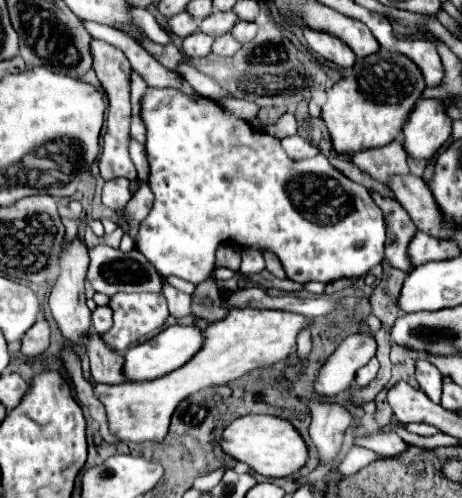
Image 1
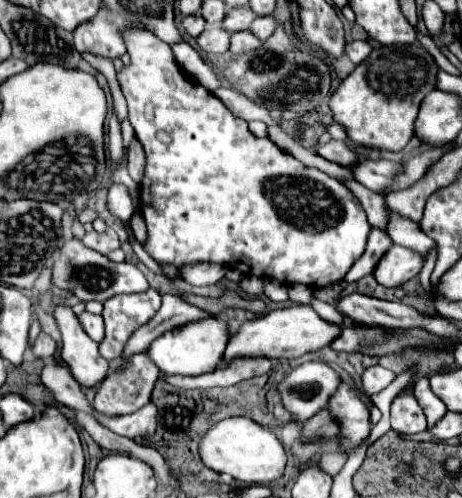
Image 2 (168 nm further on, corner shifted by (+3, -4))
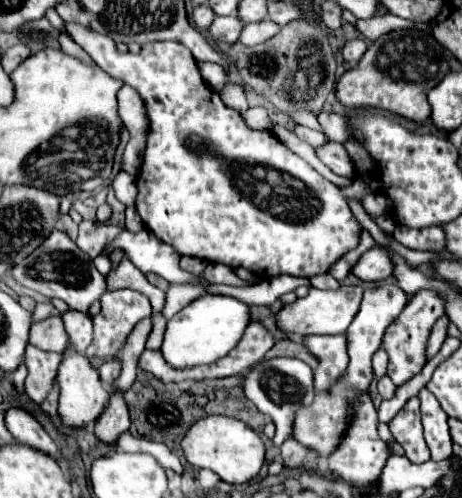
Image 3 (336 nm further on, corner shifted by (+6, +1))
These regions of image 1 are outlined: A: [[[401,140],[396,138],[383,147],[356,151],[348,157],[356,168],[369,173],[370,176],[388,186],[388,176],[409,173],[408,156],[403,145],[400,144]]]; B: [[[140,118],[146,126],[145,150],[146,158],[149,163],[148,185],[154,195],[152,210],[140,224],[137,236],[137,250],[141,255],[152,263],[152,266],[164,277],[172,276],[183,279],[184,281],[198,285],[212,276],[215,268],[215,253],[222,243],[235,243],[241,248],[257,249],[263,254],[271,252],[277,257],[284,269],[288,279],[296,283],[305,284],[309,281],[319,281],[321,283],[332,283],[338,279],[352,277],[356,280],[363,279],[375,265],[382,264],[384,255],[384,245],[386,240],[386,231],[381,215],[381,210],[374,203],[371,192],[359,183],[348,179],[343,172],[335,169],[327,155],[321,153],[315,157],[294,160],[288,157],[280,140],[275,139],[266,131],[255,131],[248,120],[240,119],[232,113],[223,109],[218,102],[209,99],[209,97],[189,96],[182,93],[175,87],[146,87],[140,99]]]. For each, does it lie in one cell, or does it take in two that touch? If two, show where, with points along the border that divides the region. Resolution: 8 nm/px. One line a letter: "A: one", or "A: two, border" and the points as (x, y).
A: one
B: one

